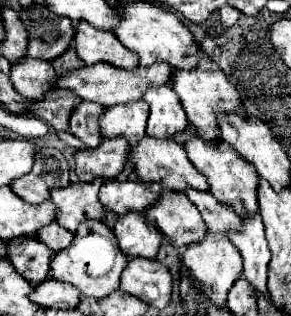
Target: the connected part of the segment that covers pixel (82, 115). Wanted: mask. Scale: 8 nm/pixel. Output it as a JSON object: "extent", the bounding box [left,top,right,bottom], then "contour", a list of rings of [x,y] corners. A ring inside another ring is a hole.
{"extent":[69,103,103,147],"contour":[[[79,103],[73,109],[73,115],[69,119],[69,131],[79,137],[87,147],[97,147],[101,143],[101,133],[97,119],[101,115],[103,107],[99,103]]]}

